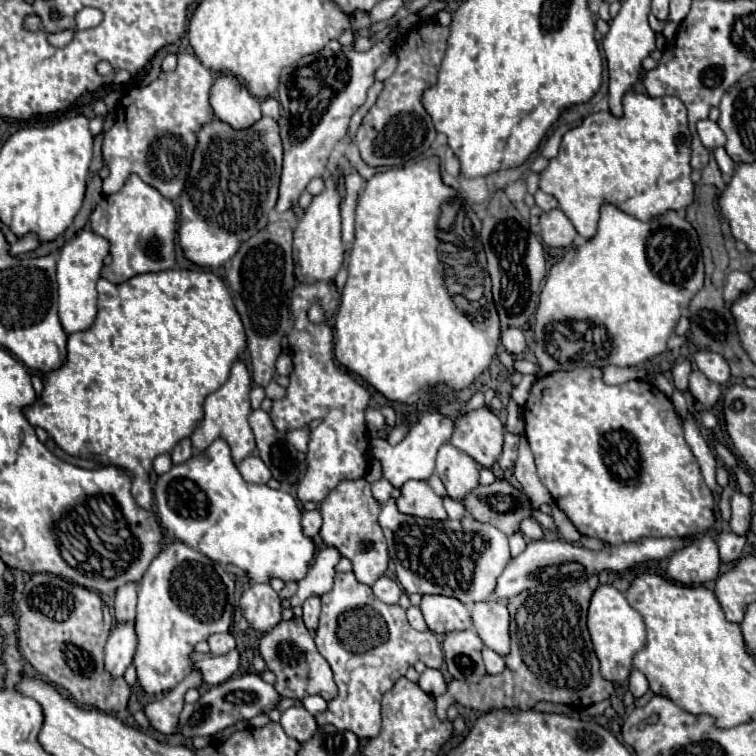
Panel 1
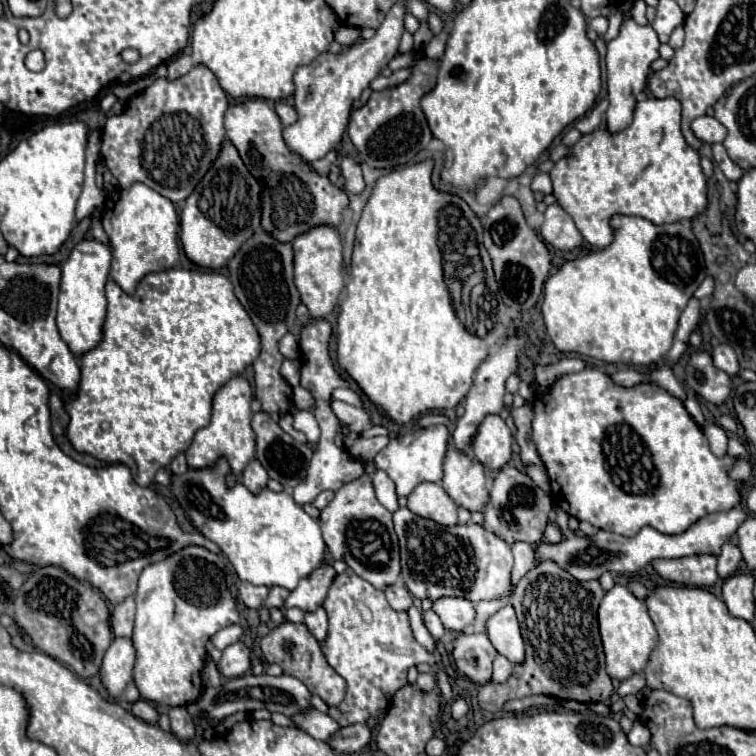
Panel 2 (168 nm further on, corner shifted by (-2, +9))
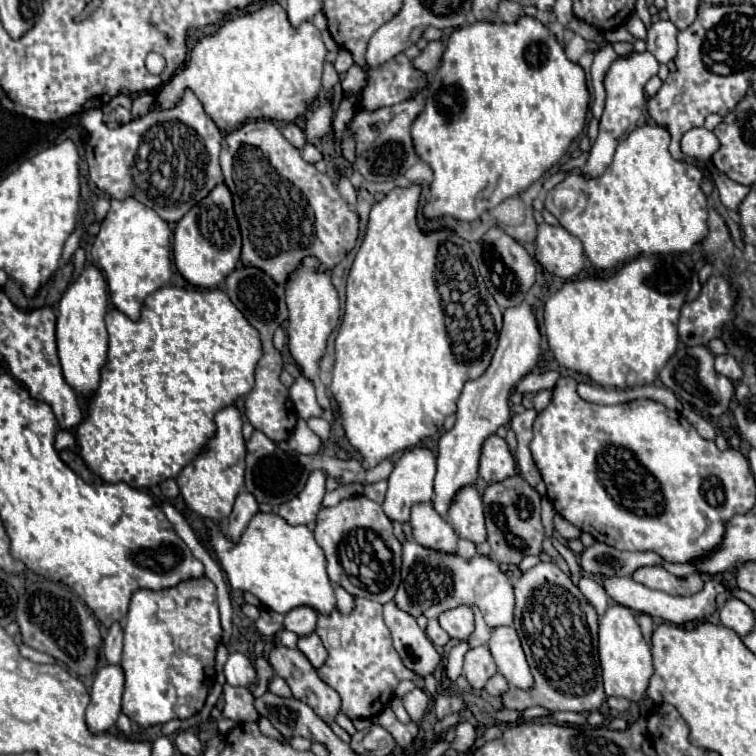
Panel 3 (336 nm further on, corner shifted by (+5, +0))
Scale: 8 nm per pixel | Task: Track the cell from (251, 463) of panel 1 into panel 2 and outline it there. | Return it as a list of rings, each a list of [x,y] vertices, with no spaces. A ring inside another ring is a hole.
[[[257,460],[249,462],[249,466],[245,468],[245,472],[243,472],[243,476],[241,476],[241,482],[243,482],[253,494],[259,494],[259,492],[267,486],[267,480],[269,480],[269,476],[265,474],[265,468],[263,468]]]

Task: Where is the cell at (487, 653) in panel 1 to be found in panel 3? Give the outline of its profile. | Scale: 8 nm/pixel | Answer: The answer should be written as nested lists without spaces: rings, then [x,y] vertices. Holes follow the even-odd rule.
[[[496,673],[494,677],[490,677],[488,683],[486,683],[486,687],[484,687],[484,691],[488,695],[492,695],[492,697],[500,697],[506,689],[508,689],[508,683],[506,683],[506,679],[500,673]]]

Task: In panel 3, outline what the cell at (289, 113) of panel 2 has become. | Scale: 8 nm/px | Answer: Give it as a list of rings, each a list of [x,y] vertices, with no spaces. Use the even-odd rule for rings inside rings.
[[[288,123],[284,129],[282,129],[282,135],[296,147],[296,149],[302,149],[306,143],[304,143],[304,135],[302,135],[302,129],[296,125],[296,123]]]

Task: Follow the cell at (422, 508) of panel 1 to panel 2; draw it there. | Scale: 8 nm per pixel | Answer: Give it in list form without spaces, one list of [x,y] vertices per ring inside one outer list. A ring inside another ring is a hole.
[[[423,482],[409,494],[407,500],[407,508],[421,518],[429,518],[441,526],[457,524],[457,504],[447,496],[441,484]]]

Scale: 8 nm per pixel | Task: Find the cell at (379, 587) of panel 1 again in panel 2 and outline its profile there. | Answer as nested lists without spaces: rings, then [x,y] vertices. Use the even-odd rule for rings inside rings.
[[[389,586],[385,590],[385,596],[387,596],[387,602],[393,610],[407,612],[413,606],[413,598],[411,598],[409,590],[405,590],[405,586]]]

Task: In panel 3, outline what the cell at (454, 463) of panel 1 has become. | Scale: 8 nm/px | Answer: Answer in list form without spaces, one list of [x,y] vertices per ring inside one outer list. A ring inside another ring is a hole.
[[[474,485],[460,487],[448,507],[448,521],[460,537],[466,537],[474,543],[486,539],[482,497]]]

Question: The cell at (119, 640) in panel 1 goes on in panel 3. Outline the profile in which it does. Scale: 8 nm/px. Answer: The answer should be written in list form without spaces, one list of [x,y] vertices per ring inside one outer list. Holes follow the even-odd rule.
[[[102,665],[92,683],[92,701],[86,709],[86,723],[90,731],[104,733],[108,731],[118,715],[122,705],[122,691],[124,691],[124,671],[120,665]]]

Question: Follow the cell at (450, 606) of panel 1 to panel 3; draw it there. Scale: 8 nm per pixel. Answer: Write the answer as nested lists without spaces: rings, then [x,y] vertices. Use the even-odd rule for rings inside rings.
[[[462,605],[456,609],[448,609],[438,617],[440,627],[452,637],[452,639],[466,639],[474,631],[474,613],[470,607]]]

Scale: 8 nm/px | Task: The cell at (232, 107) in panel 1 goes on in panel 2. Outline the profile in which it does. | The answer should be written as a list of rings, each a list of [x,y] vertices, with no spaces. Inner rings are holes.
[[[247,98],[229,106],[225,112],[225,128],[227,138],[233,142],[233,146],[237,146],[241,160],[245,166],[249,166],[249,172],[253,172],[253,176],[263,184],[261,228],[267,234],[273,234],[273,238],[279,242],[291,242],[299,234],[313,230],[313,226],[341,226],[343,210],[349,208],[345,190],[329,182],[327,176],[317,174],[311,164],[305,166],[305,162],[301,162],[301,158],[297,158],[297,154],[285,146],[281,120],[265,100]]]

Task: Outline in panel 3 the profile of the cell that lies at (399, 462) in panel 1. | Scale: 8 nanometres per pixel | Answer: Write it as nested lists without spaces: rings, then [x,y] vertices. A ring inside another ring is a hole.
[[[412,447],[404,451],[396,461],[388,477],[388,491],[382,503],[384,513],[394,521],[408,521],[410,507],[416,503],[426,503],[434,497],[434,475],[436,475],[436,455],[428,447]]]

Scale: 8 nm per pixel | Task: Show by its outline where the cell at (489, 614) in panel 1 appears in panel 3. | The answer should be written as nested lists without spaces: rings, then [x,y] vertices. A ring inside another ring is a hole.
[[[494,627],[490,633],[488,649],[496,661],[498,671],[506,677],[510,685],[520,689],[532,687],[534,679],[530,675],[530,669],[514,627]]]

